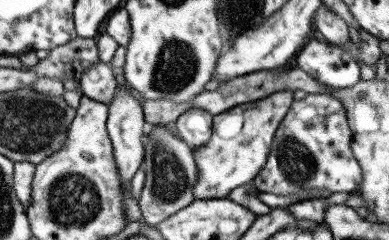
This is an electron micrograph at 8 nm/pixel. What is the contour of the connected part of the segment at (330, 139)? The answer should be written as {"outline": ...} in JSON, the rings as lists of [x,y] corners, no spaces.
{"outline":[[[306,94],[304,98],[292,100],[286,115],[275,129],[266,163],[254,176],[257,191],[272,195],[298,195],[302,191],[355,192],[362,181],[362,172],[350,149],[351,133],[347,124],[343,103],[330,94]]]}

